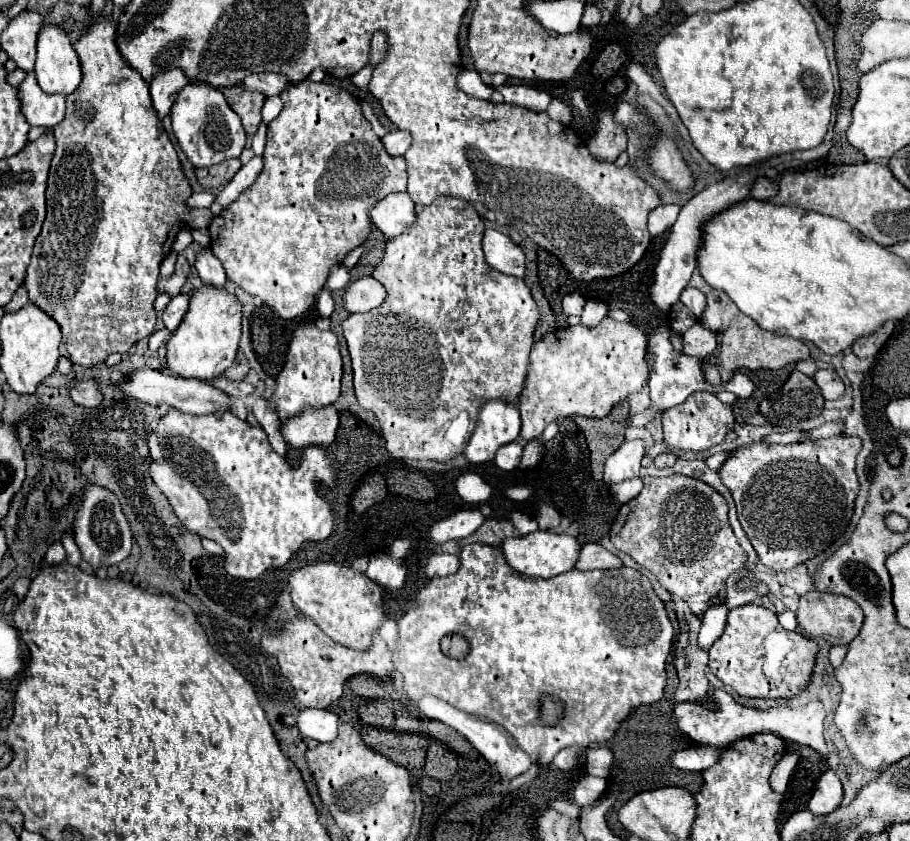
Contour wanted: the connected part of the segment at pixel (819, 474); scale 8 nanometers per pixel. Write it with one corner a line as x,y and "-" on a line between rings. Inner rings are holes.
837,435
837,437
829,437
829,439
819,439
819,441
813,441
813,443
793,443
793,445
763,445
763,443
751,443
743,449
737,449
733,451
733,455
725,461
725,465
721,467
719,471
719,477
723,481
723,485
731,491
733,495
733,501
737,505
737,515
739,515
739,521
741,521
741,527
745,529
745,535
749,537
749,541
753,541
753,549
757,551
757,557
759,561
773,569
773,571
791,571
793,567
797,567
799,563
805,563
809,559
813,559
815,555
823,553
829,545
833,545
847,529
847,523
851,521
851,515
853,515
853,503
855,503
855,497
859,493
859,477
855,473
855,457
857,453
861,451
863,447
863,441
859,437
849,437
849,435

